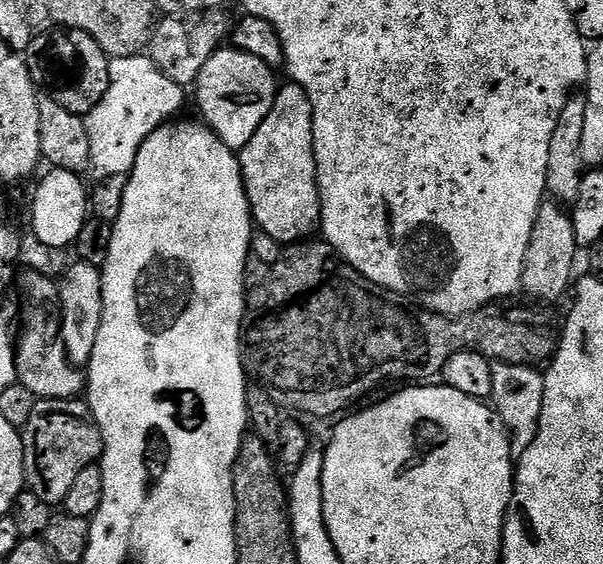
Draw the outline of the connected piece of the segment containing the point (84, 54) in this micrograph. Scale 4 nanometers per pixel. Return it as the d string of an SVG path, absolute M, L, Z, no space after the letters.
M75 30L67 34L56 34L51 37L45 49L36 49L36 64L28 67L32 81L37 89L47 99L58 102L62 110L70 110L70 114L87 117L98 102L102 102L102 94L110 86L110 70L108 69L109 57L85 32Z

